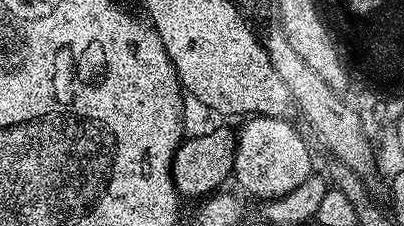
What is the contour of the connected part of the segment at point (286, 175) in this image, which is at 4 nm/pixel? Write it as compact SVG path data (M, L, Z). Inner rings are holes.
M255 115L244 120L236 132L237 148L232 178L249 195L260 201L278 199L298 185L303 185L311 174L309 147L305 139L289 124L288 118L272 119L270 115Z

